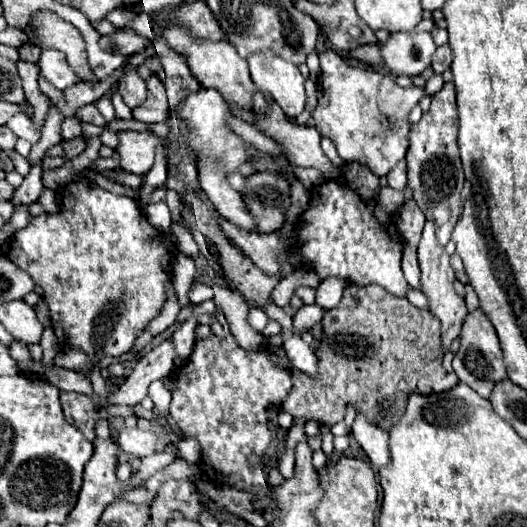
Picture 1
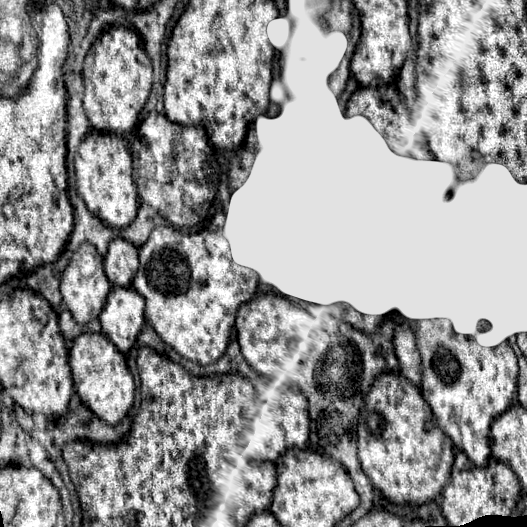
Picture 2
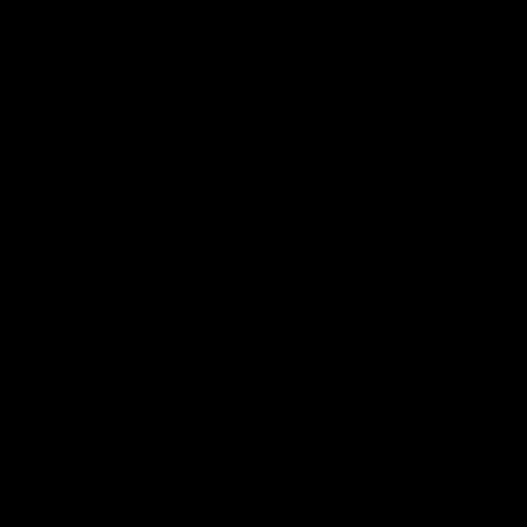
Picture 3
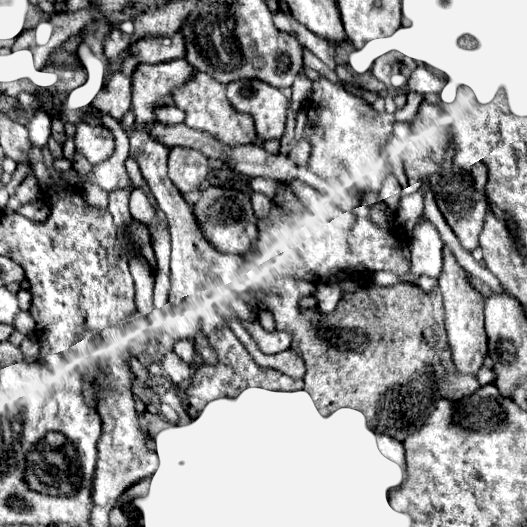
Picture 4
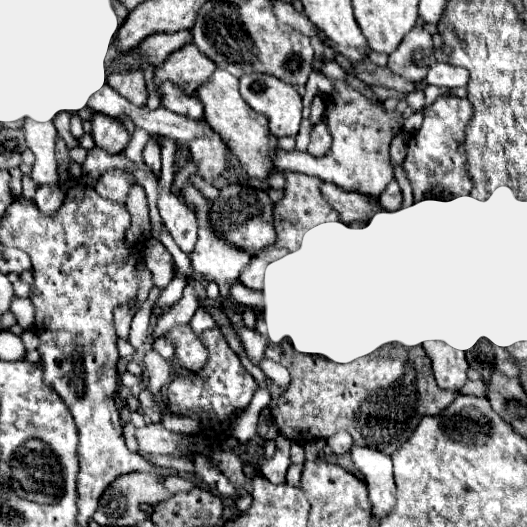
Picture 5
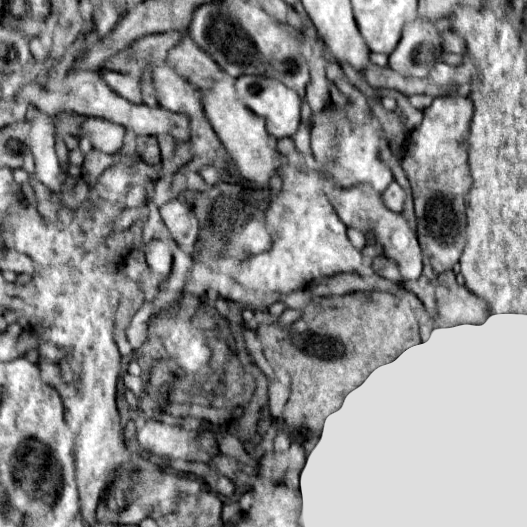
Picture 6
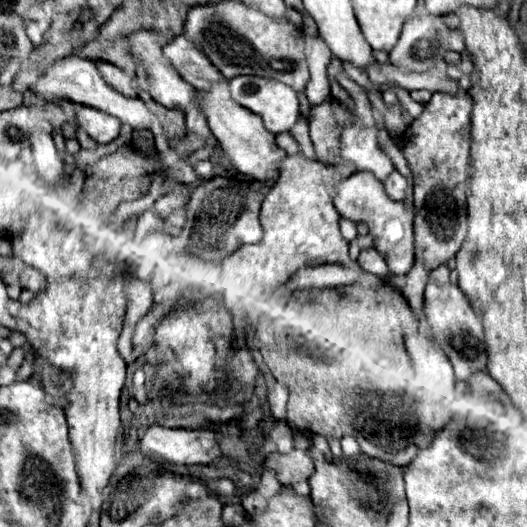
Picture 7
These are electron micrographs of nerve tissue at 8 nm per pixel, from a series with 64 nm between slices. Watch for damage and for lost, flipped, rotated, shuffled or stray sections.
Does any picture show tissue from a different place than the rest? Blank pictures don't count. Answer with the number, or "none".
2

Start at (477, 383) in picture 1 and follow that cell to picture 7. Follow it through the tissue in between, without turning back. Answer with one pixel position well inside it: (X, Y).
(459, 333)

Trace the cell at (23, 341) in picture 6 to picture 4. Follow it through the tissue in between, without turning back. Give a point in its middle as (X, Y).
(31, 348)

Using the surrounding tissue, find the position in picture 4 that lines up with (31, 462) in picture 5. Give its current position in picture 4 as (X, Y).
(50, 452)

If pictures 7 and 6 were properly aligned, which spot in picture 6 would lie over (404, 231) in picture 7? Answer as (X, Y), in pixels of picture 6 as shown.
(409, 240)

